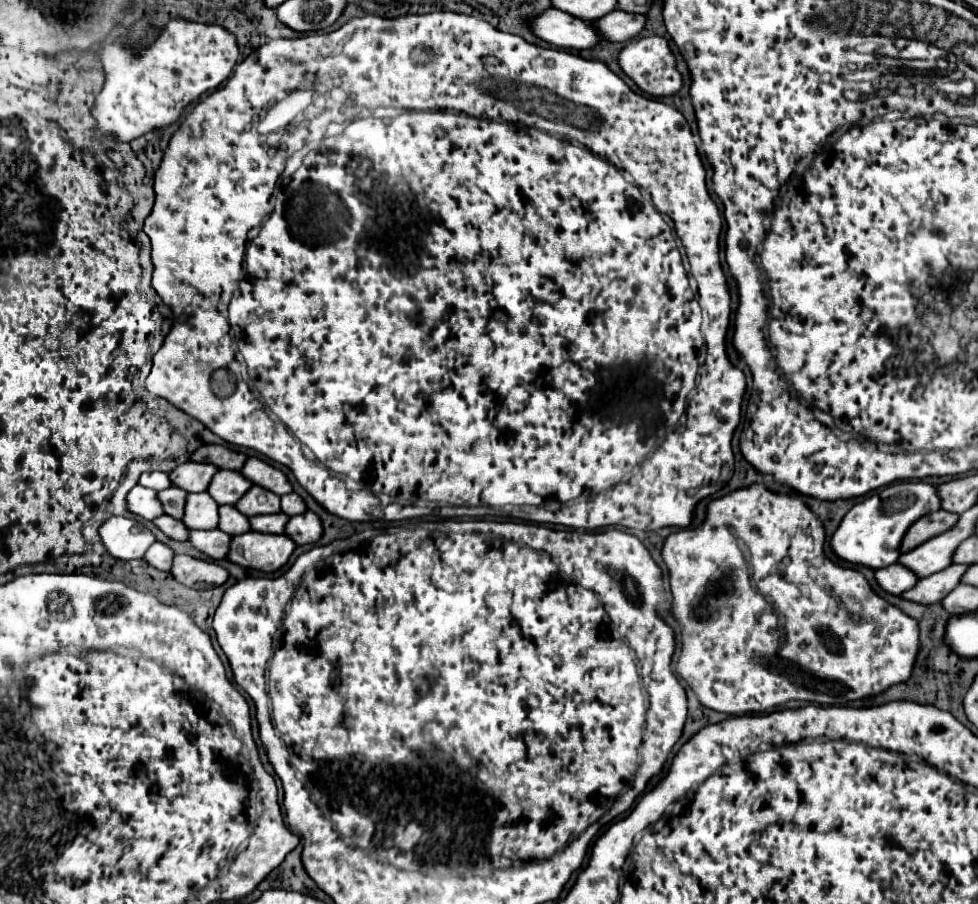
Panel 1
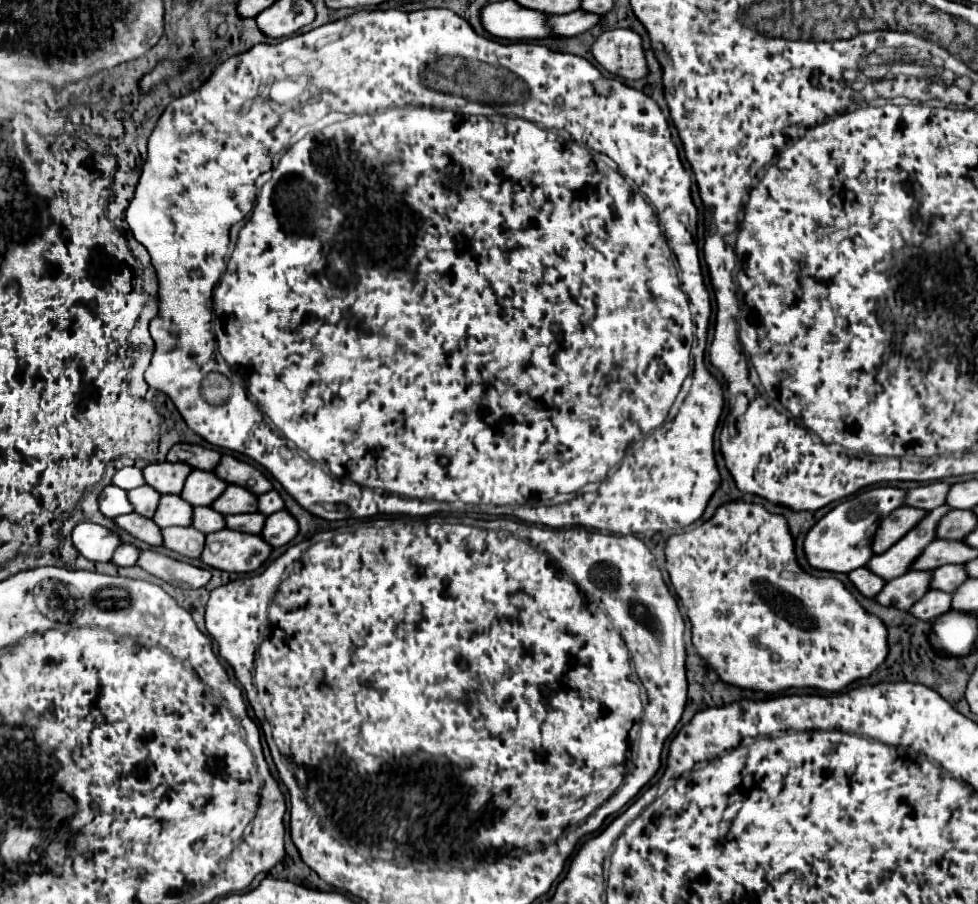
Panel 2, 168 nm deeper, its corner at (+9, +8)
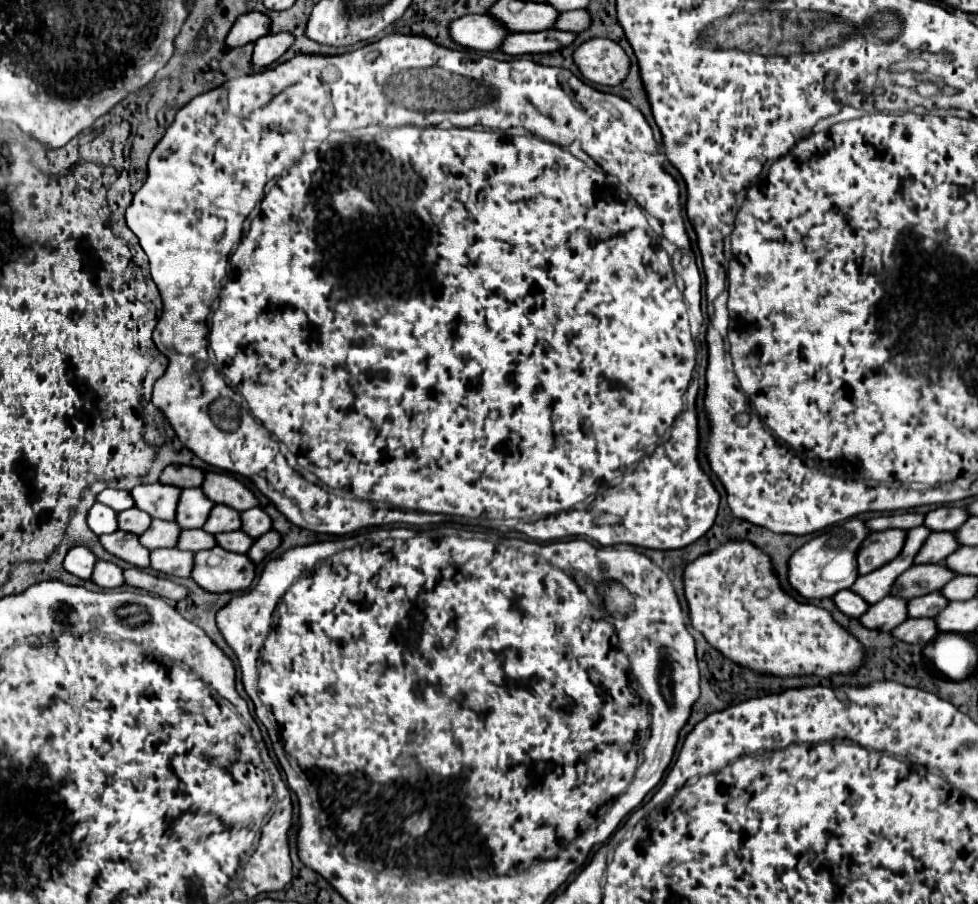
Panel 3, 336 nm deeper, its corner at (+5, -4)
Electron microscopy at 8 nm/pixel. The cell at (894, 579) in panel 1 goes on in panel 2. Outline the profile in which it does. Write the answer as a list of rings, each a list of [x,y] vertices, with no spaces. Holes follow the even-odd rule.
[[[858,568],[858,570],[850,572],[848,578],[850,578],[850,582],[856,586],[856,590],[858,590],[860,594],[864,594],[866,598],[874,598],[874,596],[882,590],[882,586],[884,586],[884,580],[878,578],[878,576],[874,576],[874,574],[868,572],[866,568]]]

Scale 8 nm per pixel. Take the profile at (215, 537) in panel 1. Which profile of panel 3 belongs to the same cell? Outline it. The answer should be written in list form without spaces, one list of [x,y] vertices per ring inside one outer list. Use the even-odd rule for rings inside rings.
[[[158,548],[150,554],[150,566],[168,576],[190,576],[194,568],[194,552],[180,548]]]

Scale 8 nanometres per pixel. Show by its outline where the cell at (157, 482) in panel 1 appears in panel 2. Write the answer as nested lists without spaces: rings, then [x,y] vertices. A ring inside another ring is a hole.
[[[132,466],[122,468],[122,470],[118,470],[118,472],[112,476],[112,484],[118,486],[118,488],[122,488],[122,490],[138,488],[138,486],[144,484],[144,480],[142,480],[142,470],[140,470],[140,468],[132,468]]]

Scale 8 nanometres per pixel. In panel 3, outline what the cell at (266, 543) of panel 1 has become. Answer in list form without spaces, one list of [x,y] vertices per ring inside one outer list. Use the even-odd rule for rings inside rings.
[[[210,548],[196,552],[192,578],[208,592],[242,592],[248,590],[256,576],[256,564],[248,554]]]

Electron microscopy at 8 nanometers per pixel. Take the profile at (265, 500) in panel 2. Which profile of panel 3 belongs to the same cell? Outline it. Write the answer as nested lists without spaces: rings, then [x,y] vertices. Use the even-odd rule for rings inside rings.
[[[256,506],[242,512],[242,530],[252,538],[260,538],[268,530],[272,530],[272,520],[260,506]]]

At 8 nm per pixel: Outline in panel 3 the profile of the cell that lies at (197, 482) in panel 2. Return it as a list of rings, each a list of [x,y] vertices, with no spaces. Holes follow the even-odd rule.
[[[202,488],[182,490],[176,510],[176,522],[182,528],[202,528],[214,506],[216,504],[210,504],[210,500],[202,496]]]

